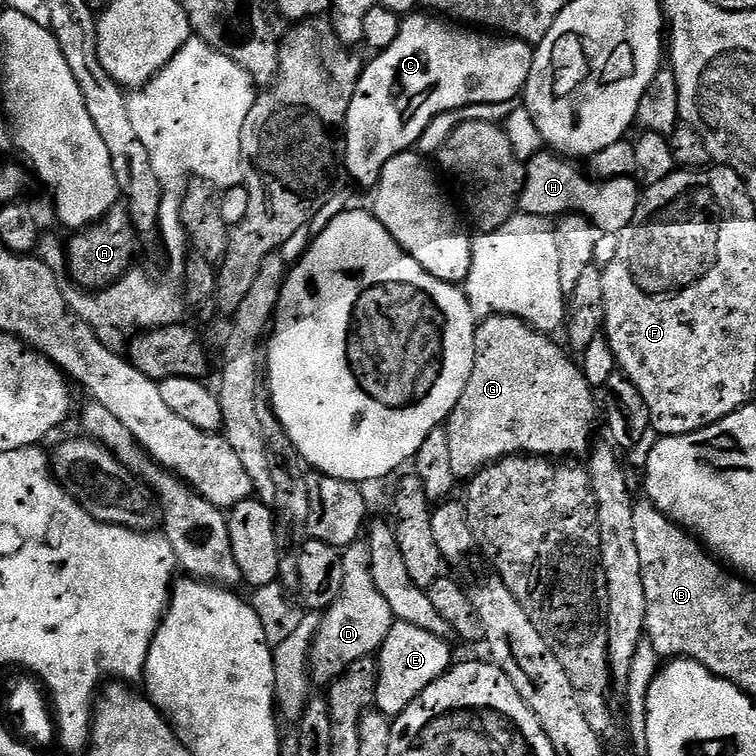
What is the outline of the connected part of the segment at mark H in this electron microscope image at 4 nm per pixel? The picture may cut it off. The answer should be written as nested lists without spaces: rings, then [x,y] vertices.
[[[542,150],[531,156],[524,166],[519,211],[526,216],[545,218],[559,218],[569,213],[584,216],[594,222],[602,234],[619,234],[626,230],[640,205],[641,185],[632,176],[619,176],[613,180],[584,177],[572,164],[575,163],[551,150]]]

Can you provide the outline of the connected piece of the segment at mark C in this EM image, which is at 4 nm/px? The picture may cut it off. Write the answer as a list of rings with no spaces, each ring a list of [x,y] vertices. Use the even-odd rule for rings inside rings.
[[[409,14],[401,19],[398,38],[394,38],[388,48],[377,51],[369,64],[367,61],[363,65],[360,81],[354,90],[344,123],[343,171],[347,179],[349,176],[360,188],[375,189],[386,162],[415,149],[423,141],[426,126],[430,126],[434,118],[473,104],[508,104],[523,93],[530,78],[534,48],[525,40],[501,38],[480,30],[465,30],[447,19],[432,14],[420,15]]]

